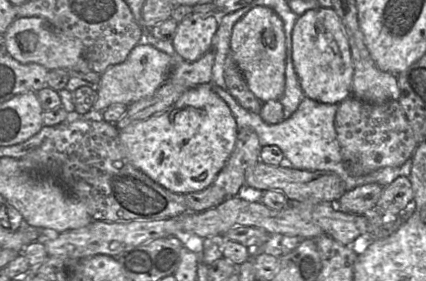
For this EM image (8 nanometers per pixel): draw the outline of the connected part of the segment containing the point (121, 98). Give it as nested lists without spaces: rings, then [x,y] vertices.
[[[143,40],[131,50],[123,63],[109,67],[101,75],[97,100],[92,110],[103,112],[114,104],[129,106],[136,101],[153,95],[166,81],[177,60],[179,60],[177,57],[170,56]]]

